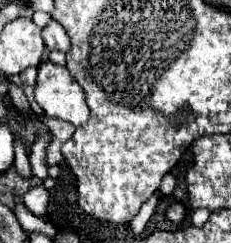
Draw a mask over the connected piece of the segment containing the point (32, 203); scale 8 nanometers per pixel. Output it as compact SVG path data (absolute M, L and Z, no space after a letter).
M34 186L30 192L24 194L24 206L38 218L48 222L48 192L44 186Z

